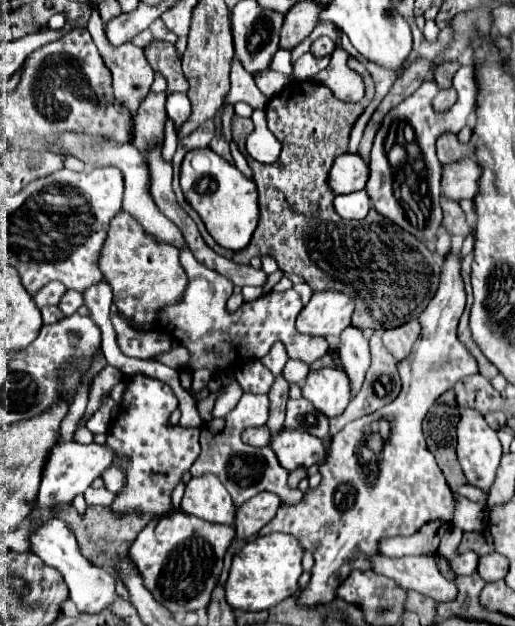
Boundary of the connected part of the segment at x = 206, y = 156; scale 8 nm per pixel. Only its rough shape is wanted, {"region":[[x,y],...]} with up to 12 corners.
{"region":[[190,150],[182,192],[228,250],[250,244],[256,184],[222,156]]}

